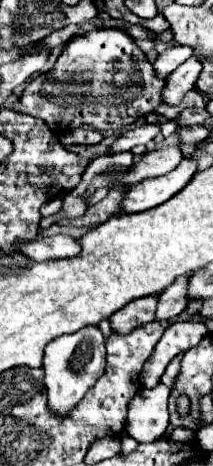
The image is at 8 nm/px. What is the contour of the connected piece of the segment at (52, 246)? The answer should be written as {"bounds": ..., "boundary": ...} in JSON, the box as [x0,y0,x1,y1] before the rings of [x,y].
{"bounds":[21,236,81,262],"boundary":[[[49,236],[43,240],[33,240],[21,246],[25,256],[29,256],[35,262],[45,262],[45,260],[61,260],[61,258],[71,258],[81,254],[81,244],[77,238],[71,236]]]}

